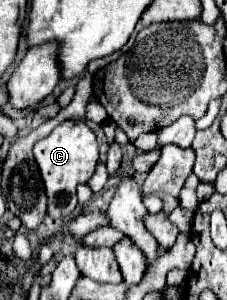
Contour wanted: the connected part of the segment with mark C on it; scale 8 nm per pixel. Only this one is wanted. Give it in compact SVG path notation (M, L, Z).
M82 119L64 121L46 139L34 145L34 159L48 197L48 215L56 221L68 217L76 209L76 185L86 183L98 163L98 143L94 131Z

